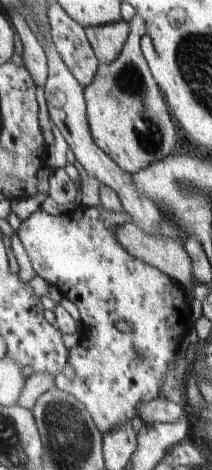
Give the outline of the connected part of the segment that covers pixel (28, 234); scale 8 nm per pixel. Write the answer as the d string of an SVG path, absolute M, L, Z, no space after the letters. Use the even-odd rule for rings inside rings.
M102 204L98 207L79 205L58 215L38 208L16 231L36 274L53 284L78 307L82 336L79 343L70 349L69 360L74 368L74 378L60 376L55 386L76 396L87 407L103 434L130 421L139 403L151 402L161 396L160 390L170 364L177 360L186 334L195 326L192 305L188 302L185 289L173 278L167 278L162 270L135 258L119 244L114 232L127 221L133 222L128 211L117 214L108 211ZM121 321L128 322L133 330L121 332L117 328L117 322Z

